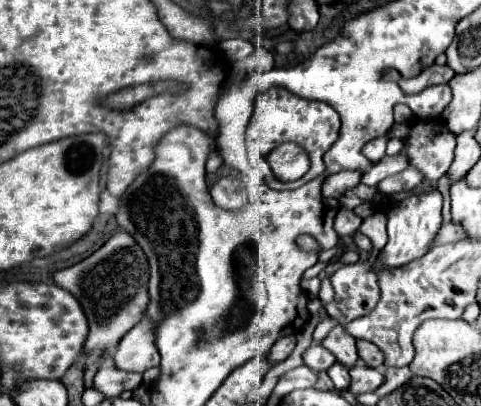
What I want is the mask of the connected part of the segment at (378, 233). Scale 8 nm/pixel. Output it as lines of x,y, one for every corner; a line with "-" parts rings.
381,207
375,209
375,213
369,215
367,219
363,219
363,223
361,223
359,231
371,239
371,245
373,245
375,251
383,249
383,245
387,243
385,225
387,225
387,215
385,215
385,211

